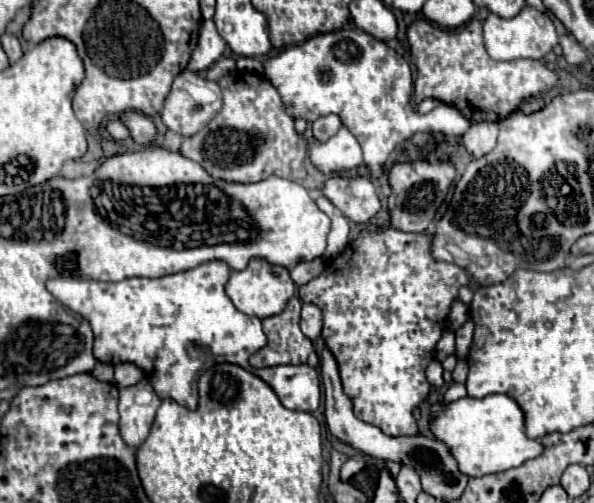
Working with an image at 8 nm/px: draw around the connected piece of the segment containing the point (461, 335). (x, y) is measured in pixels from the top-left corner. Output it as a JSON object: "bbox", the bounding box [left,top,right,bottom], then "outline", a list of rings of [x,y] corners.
{"bbox":[455,320,473,360],"outline":[[[467,320],[457,332],[455,332],[455,356],[465,360],[469,354],[469,346],[473,342],[473,322]]]}

